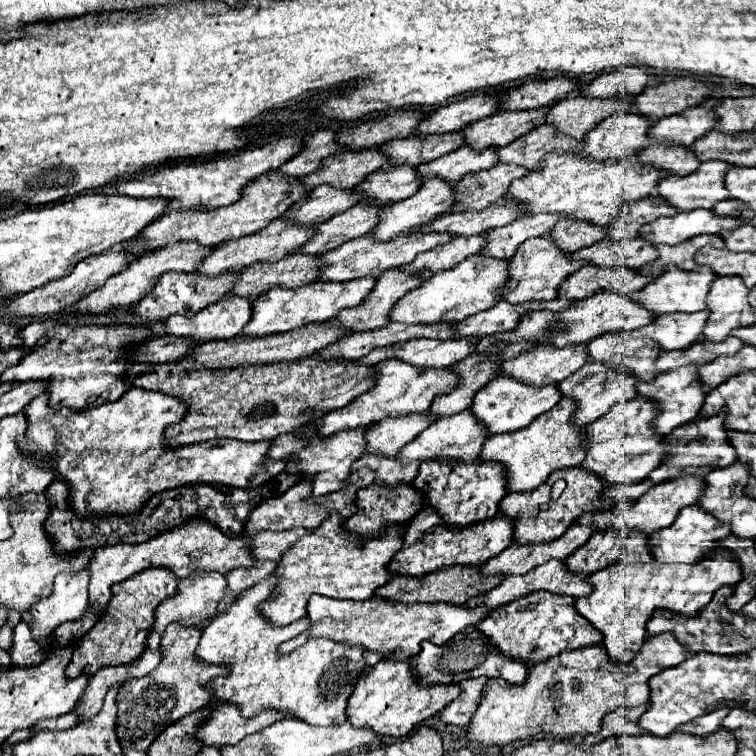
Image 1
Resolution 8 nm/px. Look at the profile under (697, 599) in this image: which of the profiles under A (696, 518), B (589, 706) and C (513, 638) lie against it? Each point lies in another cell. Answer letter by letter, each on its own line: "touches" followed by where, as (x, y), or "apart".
A: touches (687, 562)
B: touches (609, 656)
C: touches (588, 621)

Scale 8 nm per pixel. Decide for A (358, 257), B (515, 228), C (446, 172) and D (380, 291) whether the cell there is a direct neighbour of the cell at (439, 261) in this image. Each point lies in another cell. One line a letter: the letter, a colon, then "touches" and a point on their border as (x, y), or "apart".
A: touches (427, 250)
B: touches (485, 242)
C: apart
D: touches (408, 271)

